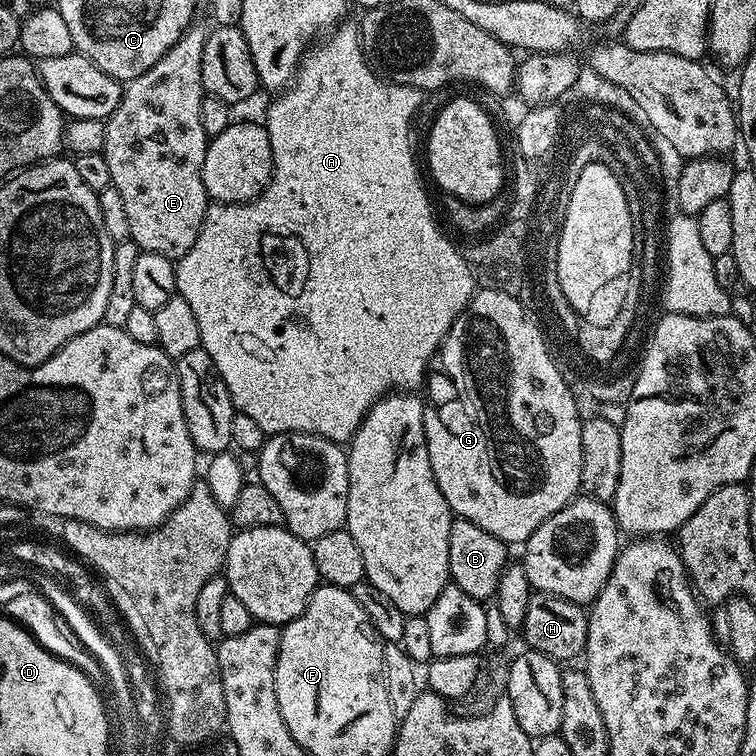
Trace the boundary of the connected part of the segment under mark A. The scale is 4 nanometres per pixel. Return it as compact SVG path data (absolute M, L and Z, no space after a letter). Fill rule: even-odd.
M341 23L327 37L329 40L325 44L317 43L305 51L294 79L269 106L268 117L263 117L262 123L268 129L272 147L271 182L259 196L244 204L209 203L190 250L175 261L177 293L186 298L190 310L194 310L200 347L210 354L216 374L230 394L233 409L246 414L246 418L254 418L265 434L309 432L341 446L351 441L366 413L381 398L397 390L416 390L424 380L428 359L439 353L446 334L464 312L465 303L474 295L474 281L470 270L465 267L465 253L456 252L455 246L436 225L428 192L420 181L420 172L412 157L412 136L408 131L420 108L421 89L381 79L360 49L357 25L348 23Z

